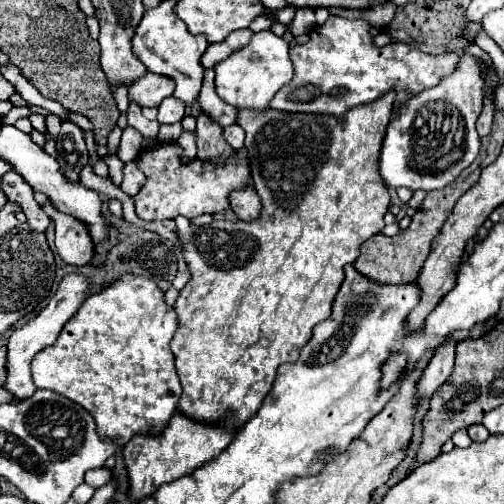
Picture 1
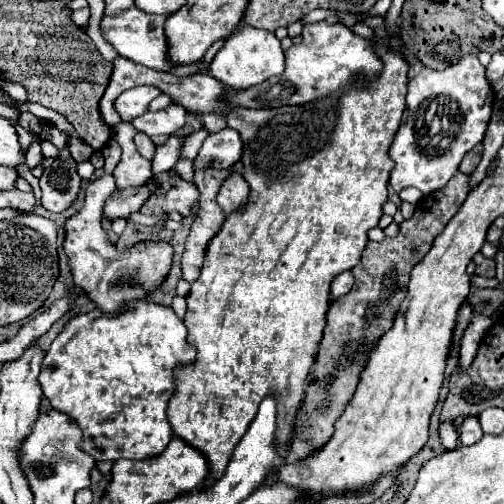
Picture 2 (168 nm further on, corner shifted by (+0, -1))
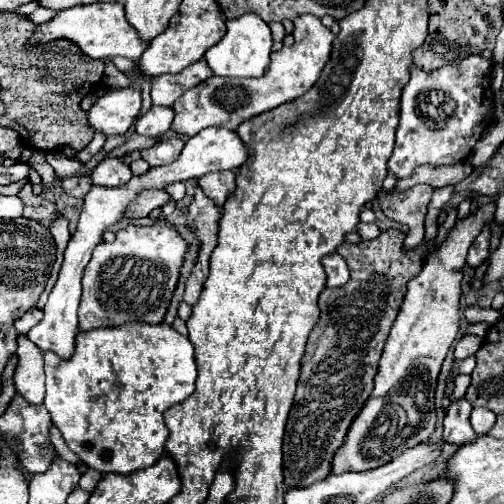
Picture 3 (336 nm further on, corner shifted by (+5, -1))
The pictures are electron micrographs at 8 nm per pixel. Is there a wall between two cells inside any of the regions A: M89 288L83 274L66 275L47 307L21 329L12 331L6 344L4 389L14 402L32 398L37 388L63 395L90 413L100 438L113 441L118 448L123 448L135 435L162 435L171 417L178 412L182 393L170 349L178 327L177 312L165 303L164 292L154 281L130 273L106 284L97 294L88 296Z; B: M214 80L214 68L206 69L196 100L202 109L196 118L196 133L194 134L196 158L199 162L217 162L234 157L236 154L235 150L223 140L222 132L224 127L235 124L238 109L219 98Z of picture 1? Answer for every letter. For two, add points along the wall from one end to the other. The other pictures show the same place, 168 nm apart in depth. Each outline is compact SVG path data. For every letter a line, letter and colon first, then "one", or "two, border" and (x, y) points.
A: two, border (87, 295), (62, 327), (56, 341), (32, 359), (29, 370), (37, 387)
B: two, border (201, 111), (212, 120), (222, 128)

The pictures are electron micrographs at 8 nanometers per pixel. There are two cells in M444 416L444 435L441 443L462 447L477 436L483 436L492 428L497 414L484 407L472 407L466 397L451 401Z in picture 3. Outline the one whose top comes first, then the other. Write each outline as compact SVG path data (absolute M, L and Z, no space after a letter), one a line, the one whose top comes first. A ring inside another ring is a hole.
M466 397L451 401L448 410L444 416L444 435L441 438L441 443L455 444L457 447L462 447L463 444L469 444L477 438L476 432L472 429L469 416L473 407L466 400Z
M473 407L469 420L477 436L483 436L492 428L497 419L497 414L484 407Z

